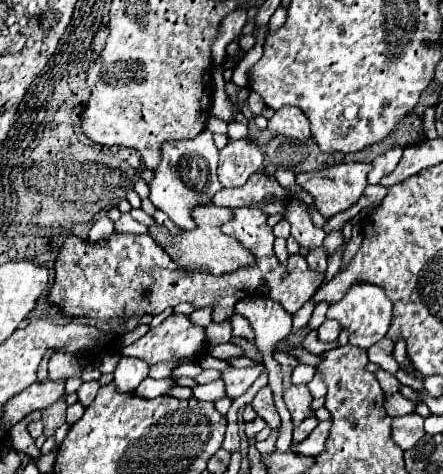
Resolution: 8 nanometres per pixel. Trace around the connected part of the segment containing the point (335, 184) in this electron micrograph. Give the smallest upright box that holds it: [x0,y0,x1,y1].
[296,162,372,218]

